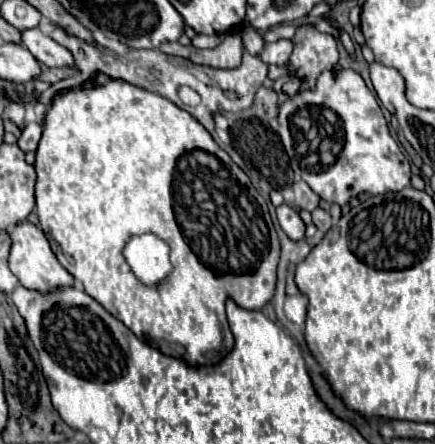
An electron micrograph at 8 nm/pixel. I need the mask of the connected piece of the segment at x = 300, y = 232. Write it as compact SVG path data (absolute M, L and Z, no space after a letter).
M281 205L277 207L277 219L281 229L287 233L287 237L291 241L303 241L305 239L305 223L301 221L299 213L293 211L289 205Z

